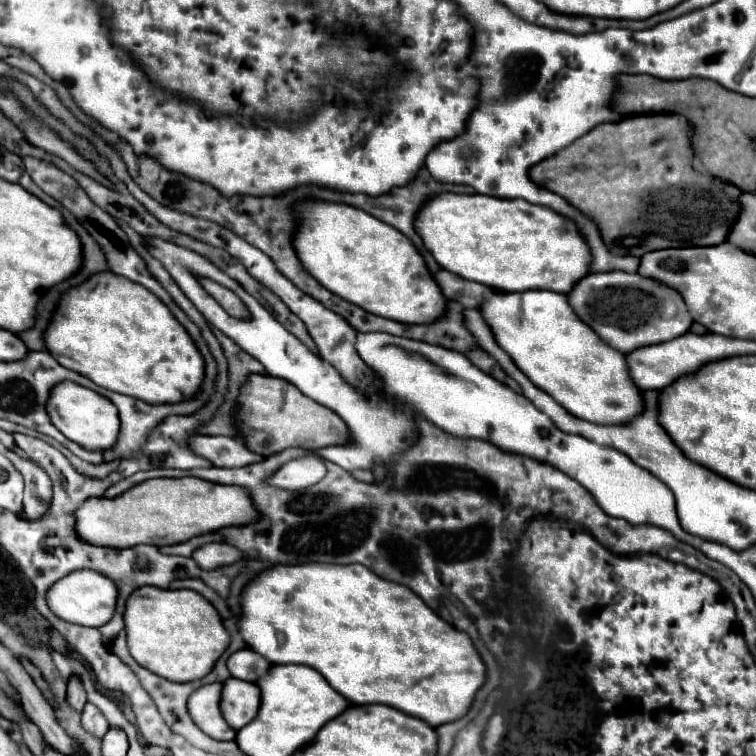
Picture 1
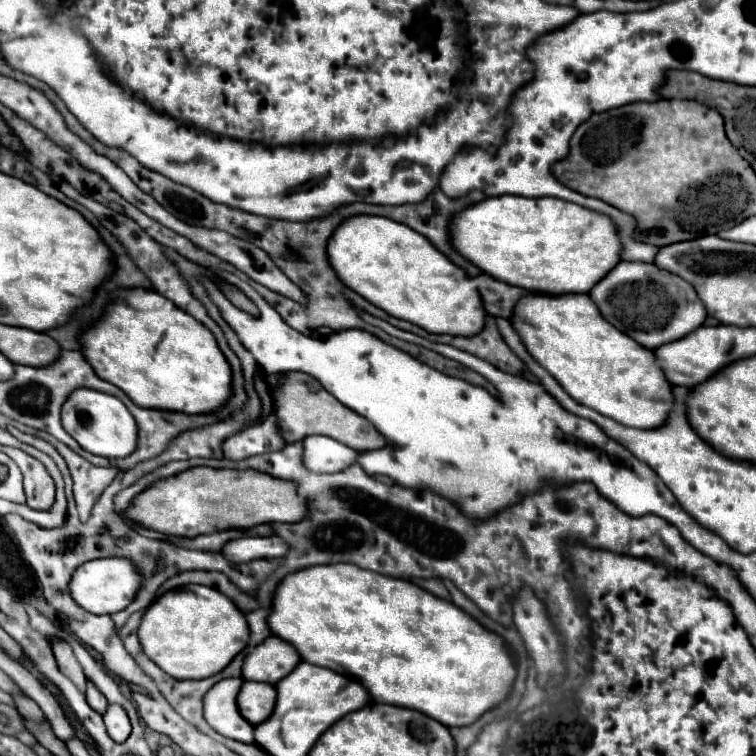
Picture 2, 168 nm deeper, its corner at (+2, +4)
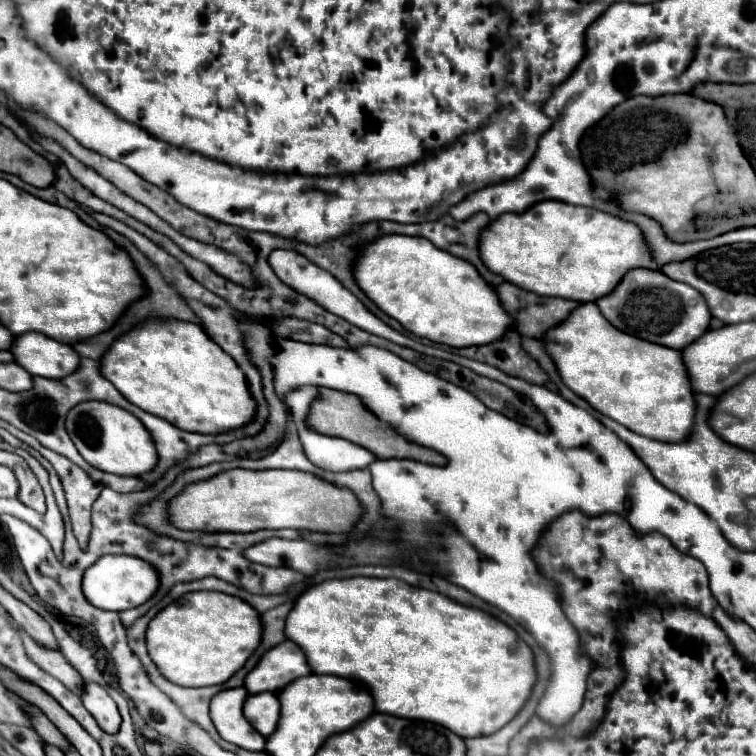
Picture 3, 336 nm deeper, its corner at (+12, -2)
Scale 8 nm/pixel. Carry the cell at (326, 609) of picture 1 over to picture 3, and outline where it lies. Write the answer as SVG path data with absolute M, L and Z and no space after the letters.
M348 577L348 579L328 579L322 581L314 587L308 587L294 603L292 611L288 613L286 619L286 627L284 627L286 637L300 645L300 649L304 651L308 665L312 669L312 673L326 673L326 675L338 675L338 677L346 677L352 681L360 681L364 683L374 697L374 707L378 713L388 713L388 715L396 715L396 717L404 717L404 719L416 719L416 721L430 721L430 723L438 723L446 729L450 729L452 733L460 735L460 737L478 737L478 735L488 735L498 731L500 727L504 727L520 709L522 705L528 701L530 697L530 689L536 681L536 671L534 671L534 659L532 659L532 651L528 649L526 643L518 643L516 633L504 625L502 621L490 617L488 613L480 611L480 609L472 609L466 605L460 605L452 599L448 599L442 593L434 593L422 587L412 587L400 579L372 579L372 577Z

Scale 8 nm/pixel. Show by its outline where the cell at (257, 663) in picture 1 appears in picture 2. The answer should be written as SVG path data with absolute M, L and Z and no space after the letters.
M268 637L260 643L242 665L242 677L246 681L278 683L300 663L300 653L288 641L280 637Z

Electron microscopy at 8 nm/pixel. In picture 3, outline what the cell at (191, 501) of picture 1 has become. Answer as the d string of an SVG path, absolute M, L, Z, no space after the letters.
M230 469L210 479L188 483L168 501L168 521L182 531L250 533L258 529L300 529L342 533L352 529L362 509L356 497L302 471Z

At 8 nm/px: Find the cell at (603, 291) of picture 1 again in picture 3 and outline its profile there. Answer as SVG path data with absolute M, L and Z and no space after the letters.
M630 269L614 291L596 301L602 315L622 333L658 343L670 349L684 349L708 329L710 313L704 297L686 283L672 281L662 271Z

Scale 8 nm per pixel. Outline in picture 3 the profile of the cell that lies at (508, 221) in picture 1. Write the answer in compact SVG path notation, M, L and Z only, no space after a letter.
M540 201L524 213L502 213L478 237L480 259L508 283L542 295L572 301L596 301L618 285L628 269L660 269L646 247L640 229L598 209Z

